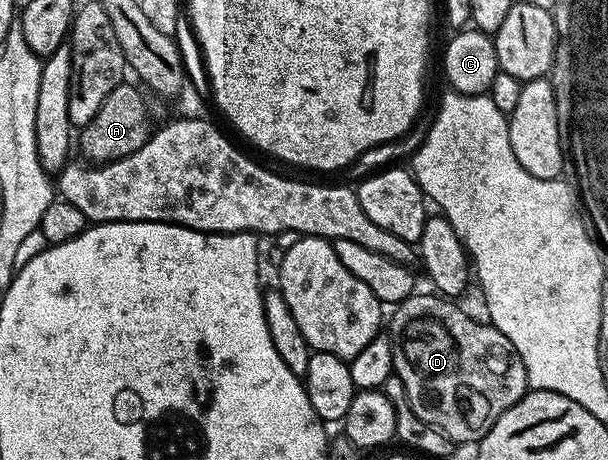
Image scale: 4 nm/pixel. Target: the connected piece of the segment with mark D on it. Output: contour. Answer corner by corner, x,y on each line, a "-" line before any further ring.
413,292
410,297
392,306
390,317
388,314
387,336
393,344
393,372
403,379
407,399
411,399
411,411
415,411
423,423
435,427
454,443
480,442
487,431
491,431
495,419
519,403
529,389
523,359
519,359
515,347
511,347
511,339
507,339
507,335
503,335
503,331
496,329
492,323
476,321
457,306
456,300
428,292

